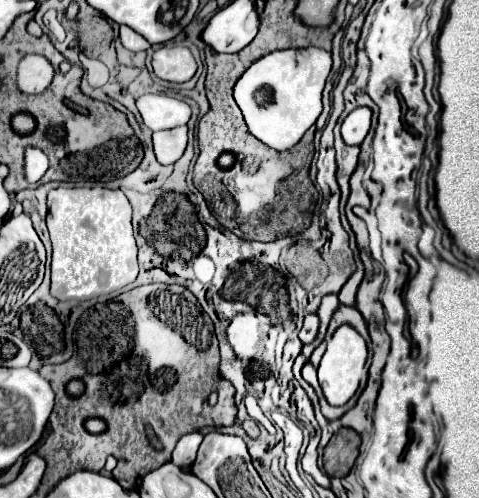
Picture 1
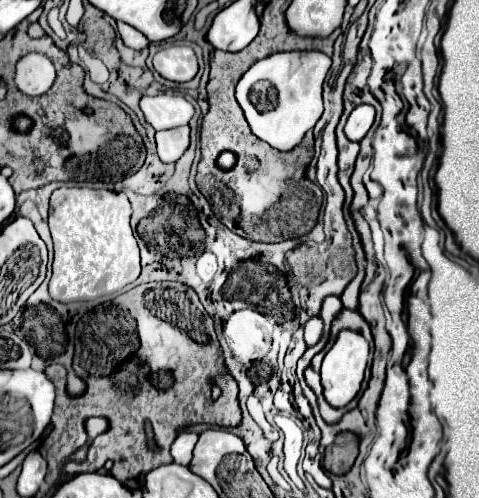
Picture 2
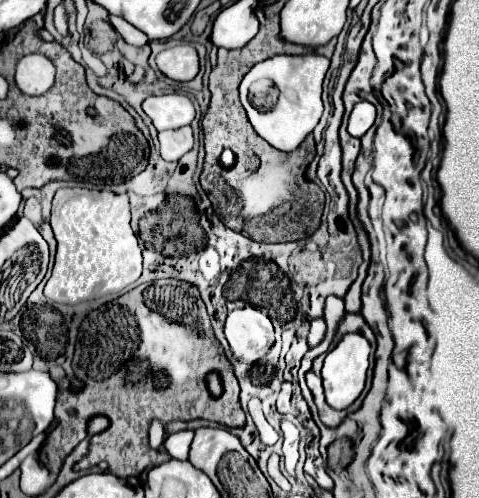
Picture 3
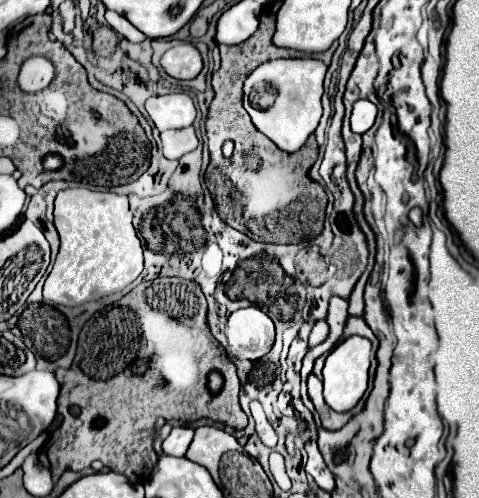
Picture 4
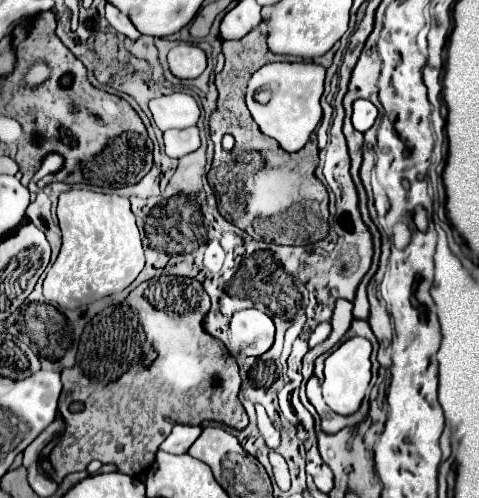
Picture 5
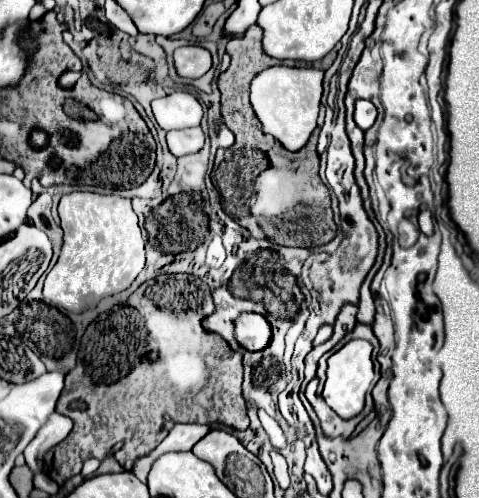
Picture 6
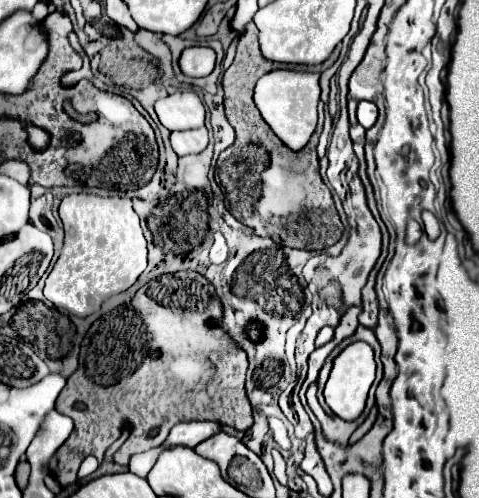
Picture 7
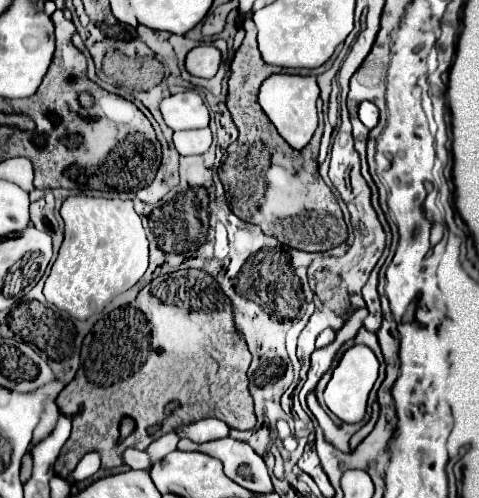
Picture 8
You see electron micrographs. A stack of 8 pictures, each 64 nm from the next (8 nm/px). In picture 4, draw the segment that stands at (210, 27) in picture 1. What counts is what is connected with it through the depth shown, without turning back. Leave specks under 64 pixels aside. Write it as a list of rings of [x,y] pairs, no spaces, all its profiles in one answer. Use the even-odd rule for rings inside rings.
[[[240,2],[228,8],[216,24],[216,42],[218,44],[242,44],[258,30],[260,4],[258,2]]]

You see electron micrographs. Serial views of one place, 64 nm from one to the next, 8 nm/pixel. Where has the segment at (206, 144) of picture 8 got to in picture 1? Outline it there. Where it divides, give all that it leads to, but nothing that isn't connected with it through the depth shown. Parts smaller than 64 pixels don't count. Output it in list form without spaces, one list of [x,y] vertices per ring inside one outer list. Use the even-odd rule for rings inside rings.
[[[178,126],[172,130],[162,130],[152,134],[152,144],[154,144],[154,156],[160,164],[174,164],[180,160],[180,156],[186,150],[186,126]]]

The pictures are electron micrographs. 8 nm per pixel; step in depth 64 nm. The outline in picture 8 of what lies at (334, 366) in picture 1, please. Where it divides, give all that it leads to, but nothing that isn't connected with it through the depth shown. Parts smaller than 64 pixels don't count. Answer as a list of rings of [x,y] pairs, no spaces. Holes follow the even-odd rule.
[[[356,344],[352,348],[348,348],[342,354],[342,358],[340,358],[338,366],[334,368],[332,378],[330,378],[330,382],[328,382],[326,390],[324,390],[326,406],[342,422],[348,422],[348,424],[360,422],[364,418],[364,414],[366,414],[366,400],[368,400],[368,394],[370,394],[376,378],[378,378],[378,360],[376,360],[374,352],[364,344]]]

